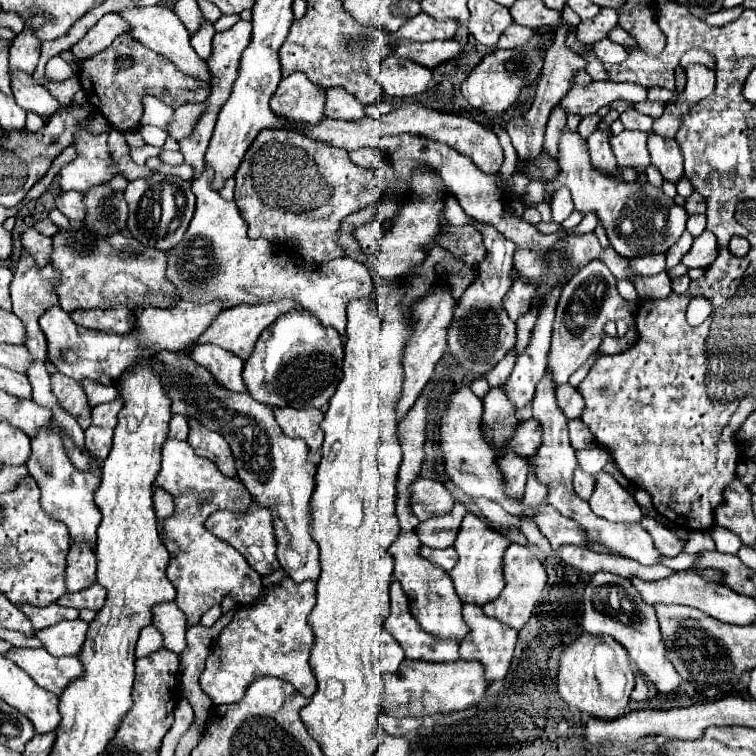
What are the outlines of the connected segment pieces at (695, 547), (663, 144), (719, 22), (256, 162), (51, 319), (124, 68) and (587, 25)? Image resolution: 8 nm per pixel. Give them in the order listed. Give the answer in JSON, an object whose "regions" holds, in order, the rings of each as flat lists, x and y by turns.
{"regions":[[[704,531,704,533,690,533,692,537,688,539,688,543,686,543,686,547,684,547,684,551,686,553,700,553,700,551,716,551,716,547,714,547,714,541,712,541,712,537,710,537,710,533,708,531]],[[648,133,648,151,652,165,656,165,666,181,678,183,684,177,684,159,674,139,664,139,656,133]],[[734,7,734,9,722,9,722,11,718,11,718,13,708,15,708,17,706,17,706,23,708,23,708,25,712,25,712,27,722,27,722,25,726,25,726,23,730,23,730,21,738,19,742,11,744,11,742,7]],[[262,129,236,173,236,207,248,225,248,237,262,237,272,243,290,241,306,261,316,263,344,257,344,251,336,245,336,231,344,217,358,213,368,205,378,205,384,195,400,197,400,193,408,193,408,185,398,181,392,169,362,169,350,161,348,151,312,141,302,133,286,129]],[[178,301,170,307,148,305,138,315,138,327,128,335,118,335,80,327,70,319,68,313,62,311,60,305,56,305,40,317,40,327,48,339,48,359,58,367,60,373,72,377,74,381,92,379,102,385,116,385,120,373,124,373,130,365,156,355,160,349,180,351,188,343,194,343,220,311,220,303,198,305]],[[120,35,104,53,82,61,80,83,94,109,98,109,114,129,124,133,138,127,142,117,142,97,148,93,172,109,178,109,184,103,204,103,210,95,210,85,206,81,186,77,174,63,148,51,130,35]],[[600,9,600,13,594,19,582,21,578,25,578,41,592,45,608,35,608,31,618,23,618,13,614,9]]]}

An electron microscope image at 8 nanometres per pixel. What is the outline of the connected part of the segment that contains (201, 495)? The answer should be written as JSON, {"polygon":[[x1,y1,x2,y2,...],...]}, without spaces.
{"polygon":[[168,439,164,443,162,469,156,477,156,485,174,497,174,513,160,521,160,525,162,533,178,543,178,553,170,559,168,579,176,589,176,605,186,613,188,627,196,625,212,605,220,605,226,595,238,605,250,605,264,589,260,575,234,547,220,541,204,527,206,517,218,509,248,511,252,497,246,487,236,477,224,477,212,461,198,457,186,441,178,439]]}

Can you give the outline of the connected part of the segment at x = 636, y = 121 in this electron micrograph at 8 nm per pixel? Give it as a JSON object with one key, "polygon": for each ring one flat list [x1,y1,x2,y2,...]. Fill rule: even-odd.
{"polygon":[[630,111,630,115,620,115,620,121,624,123,626,129,638,129,638,131,650,131,652,119,648,115]]}

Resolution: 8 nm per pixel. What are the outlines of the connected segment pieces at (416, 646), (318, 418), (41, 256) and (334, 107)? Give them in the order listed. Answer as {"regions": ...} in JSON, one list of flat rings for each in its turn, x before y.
{"regions":[[[393,581,389,589,390,615,386,619,388,633,400,643,406,653,406,659,422,661,458,661,458,641,442,641,420,629,416,619,410,613,407,595,400,583]],[[272,409,278,425,288,437,300,437,308,443,310,451,318,451,322,447,322,417,324,413,320,409]],[[28,229,22,235,22,247,34,255,36,263,40,267,44,267,48,263,48,257,52,253,52,237,44,237,40,235,36,229]],[[326,89,324,113,330,119,358,121,364,117,364,105,346,89]]]}

